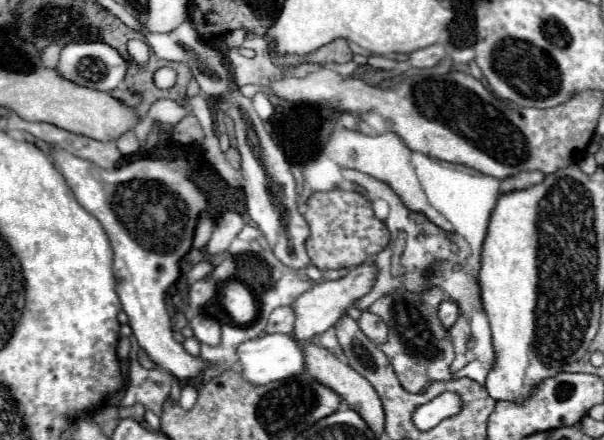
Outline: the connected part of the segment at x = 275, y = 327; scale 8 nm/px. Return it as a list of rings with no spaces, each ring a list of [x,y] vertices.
[[[279,307],[269,315],[267,321],[267,333],[291,333],[291,327],[295,327],[295,313],[291,307]]]

